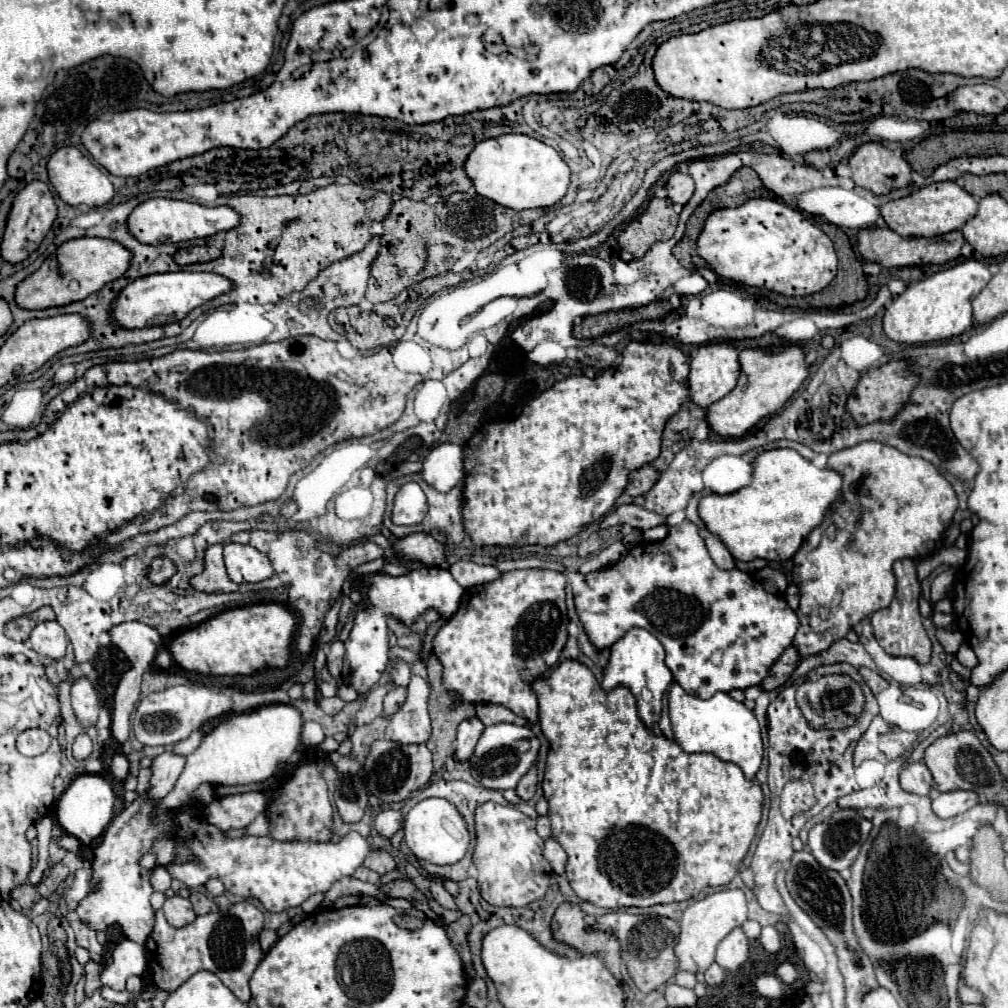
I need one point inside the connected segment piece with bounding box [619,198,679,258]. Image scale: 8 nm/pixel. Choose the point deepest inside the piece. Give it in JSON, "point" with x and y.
{"point":[658,221]}

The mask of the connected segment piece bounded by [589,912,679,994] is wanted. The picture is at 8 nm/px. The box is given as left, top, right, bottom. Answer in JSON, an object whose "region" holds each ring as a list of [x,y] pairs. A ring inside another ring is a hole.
{"region":[[[609,912],[609,914],[597,916],[595,924],[589,928],[617,936],[621,944],[621,960],[625,962],[631,980],[643,994],[649,994],[659,986],[667,984],[669,978],[677,972],[673,946],[679,936],[679,924],[675,920],[663,918],[663,916],[635,916],[627,912]]]}

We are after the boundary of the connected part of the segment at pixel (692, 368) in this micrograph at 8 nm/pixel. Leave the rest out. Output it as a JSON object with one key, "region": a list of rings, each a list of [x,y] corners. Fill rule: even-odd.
{"region":[[[711,342],[699,346],[689,362],[689,376],[687,376],[687,388],[689,388],[689,398],[695,402],[699,408],[707,408],[713,402],[721,400],[727,396],[739,378],[739,362],[737,362],[737,348],[731,344],[721,344],[721,342]]]}

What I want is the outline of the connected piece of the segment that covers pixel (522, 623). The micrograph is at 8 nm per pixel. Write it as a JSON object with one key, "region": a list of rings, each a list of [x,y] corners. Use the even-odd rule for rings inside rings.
{"region":[[[533,568],[505,572],[499,580],[467,588],[459,610],[433,638],[433,654],[443,666],[443,688],[457,692],[461,704],[501,704],[533,726],[539,706],[531,682],[543,678],[559,662],[567,642],[569,618],[565,608],[565,582],[567,578],[561,572]]]}

